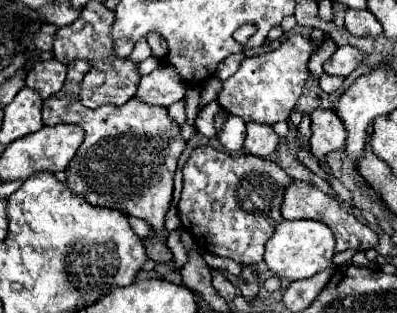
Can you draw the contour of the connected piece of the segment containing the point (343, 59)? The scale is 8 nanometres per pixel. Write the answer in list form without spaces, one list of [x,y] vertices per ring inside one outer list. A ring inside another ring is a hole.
[[[338,46],[338,50],[326,60],[324,72],[330,76],[348,76],[358,64],[362,64],[364,54],[354,46]]]

